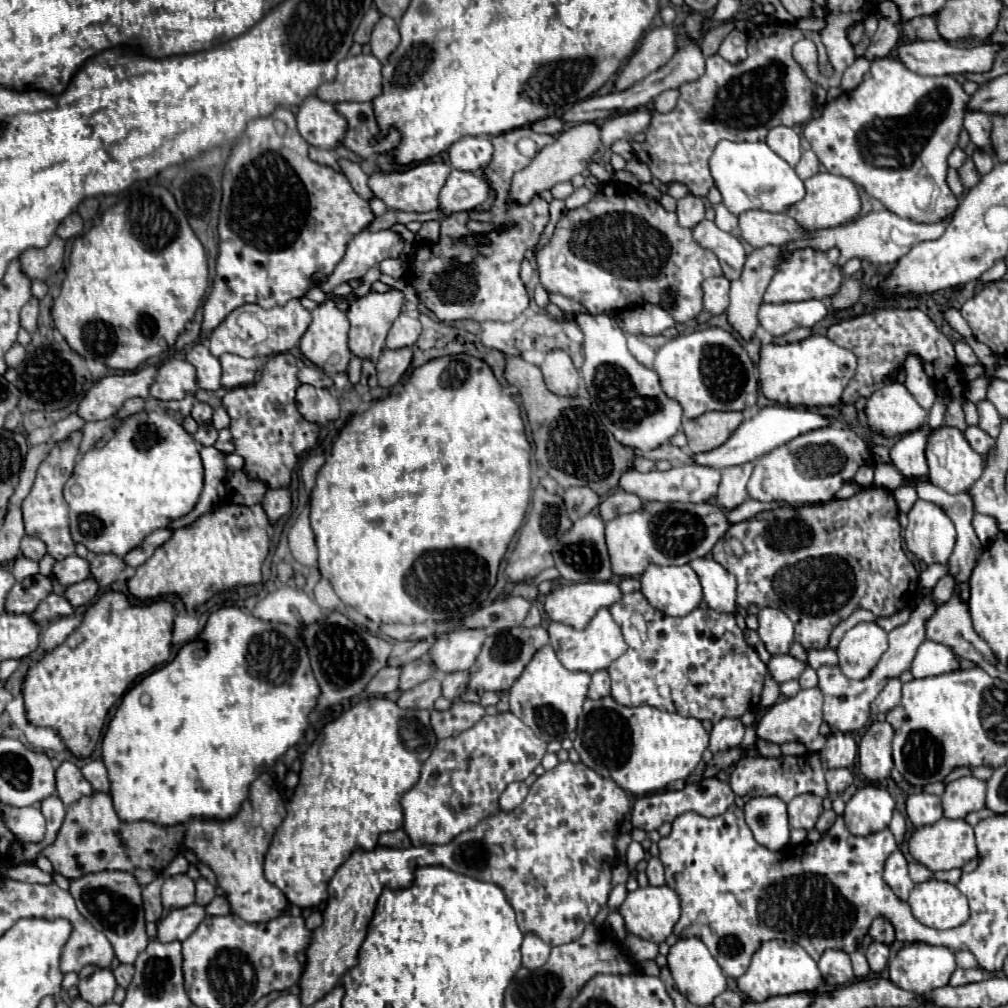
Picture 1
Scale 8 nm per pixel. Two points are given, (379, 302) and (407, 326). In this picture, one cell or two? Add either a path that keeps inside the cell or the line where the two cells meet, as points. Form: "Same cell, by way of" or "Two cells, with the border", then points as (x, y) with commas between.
Two cells, with the border (386, 348), (385, 341), (389, 329), (404, 310)

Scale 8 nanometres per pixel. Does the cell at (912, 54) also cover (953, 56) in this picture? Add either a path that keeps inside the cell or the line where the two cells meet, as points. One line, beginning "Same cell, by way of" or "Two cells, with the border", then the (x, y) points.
Same cell, by way of (933, 49)

